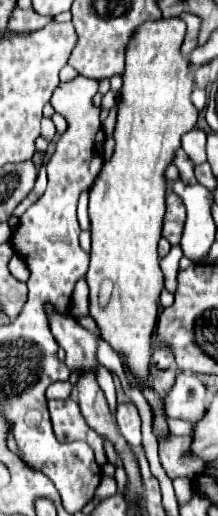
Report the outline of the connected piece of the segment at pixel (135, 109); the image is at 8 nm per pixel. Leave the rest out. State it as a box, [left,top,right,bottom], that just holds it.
[87,17,199,441]

